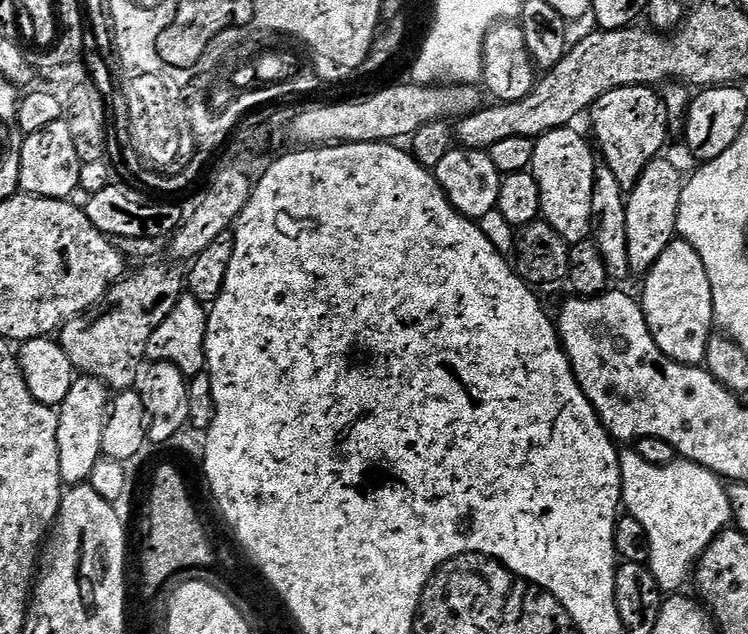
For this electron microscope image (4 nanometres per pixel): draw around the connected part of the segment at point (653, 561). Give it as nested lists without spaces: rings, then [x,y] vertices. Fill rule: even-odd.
[[[634,450],[620,452],[620,473],[622,474],[622,504],[627,515],[638,518],[642,522],[642,530],[646,530],[648,539],[648,562],[658,586],[665,593],[672,594],[684,583],[689,583],[697,560],[708,548],[710,542],[716,540],[721,532],[732,524],[732,511],[725,481],[716,473],[697,464],[677,462],[666,466],[650,466]]]

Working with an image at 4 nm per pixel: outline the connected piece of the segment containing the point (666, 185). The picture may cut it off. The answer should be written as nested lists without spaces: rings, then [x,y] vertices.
[[[664,159],[651,160],[626,196],[626,245],[632,274],[647,274],[654,262],[662,258],[662,250],[666,250],[678,236],[678,206],[686,180],[683,175],[680,177],[679,170],[670,161]]]

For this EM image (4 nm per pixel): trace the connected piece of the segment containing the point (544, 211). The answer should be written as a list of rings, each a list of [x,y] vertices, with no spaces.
[[[569,126],[566,128],[555,128],[549,132],[544,133],[543,136],[535,137],[534,140],[534,158],[532,159],[531,173],[533,178],[538,182],[538,194],[540,195],[540,215],[550,226],[554,226],[554,230],[558,230],[558,234],[562,237],[566,243],[570,246],[574,244],[581,244],[583,240],[589,239],[589,232],[591,230],[591,194],[594,189],[594,178],[596,176],[597,159],[596,161],[592,158],[592,152],[594,156],[594,150],[588,146],[587,142],[575,132],[575,127]]]

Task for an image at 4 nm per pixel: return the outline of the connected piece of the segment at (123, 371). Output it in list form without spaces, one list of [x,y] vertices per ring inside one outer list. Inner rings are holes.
[[[171,263],[168,264],[152,264],[149,268],[138,269],[133,276],[125,275],[109,288],[97,307],[69,320],[59,329],[60,345],[66,350],[77,373],[94,376],[112,390],[128,390],[135,385],[136,377],[146,360],[146,346],[150,342],[150,334],[154,334],[154,330],[162,326],[166,314],[174,310],[178,298],[186,292],[185,273],[181,269],[179,272],[178,269],[171,268],[176,267]]]

